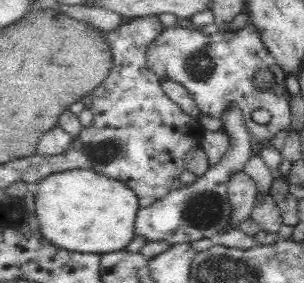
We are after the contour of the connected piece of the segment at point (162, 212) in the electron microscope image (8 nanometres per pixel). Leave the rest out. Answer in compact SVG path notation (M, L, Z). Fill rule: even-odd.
M234 105L221 111L222 127L230 137L229 149L219 163L210 166L190 185L171 190L164 198L158 199L147 207L140 207L135 213L133 230L135 236L146 242L166 242L170 245L187 244L203 238L211 238L229 223L229 200L227 200L227 183L229 178L241 171L252 153L249 130L245 127L243 112Z

